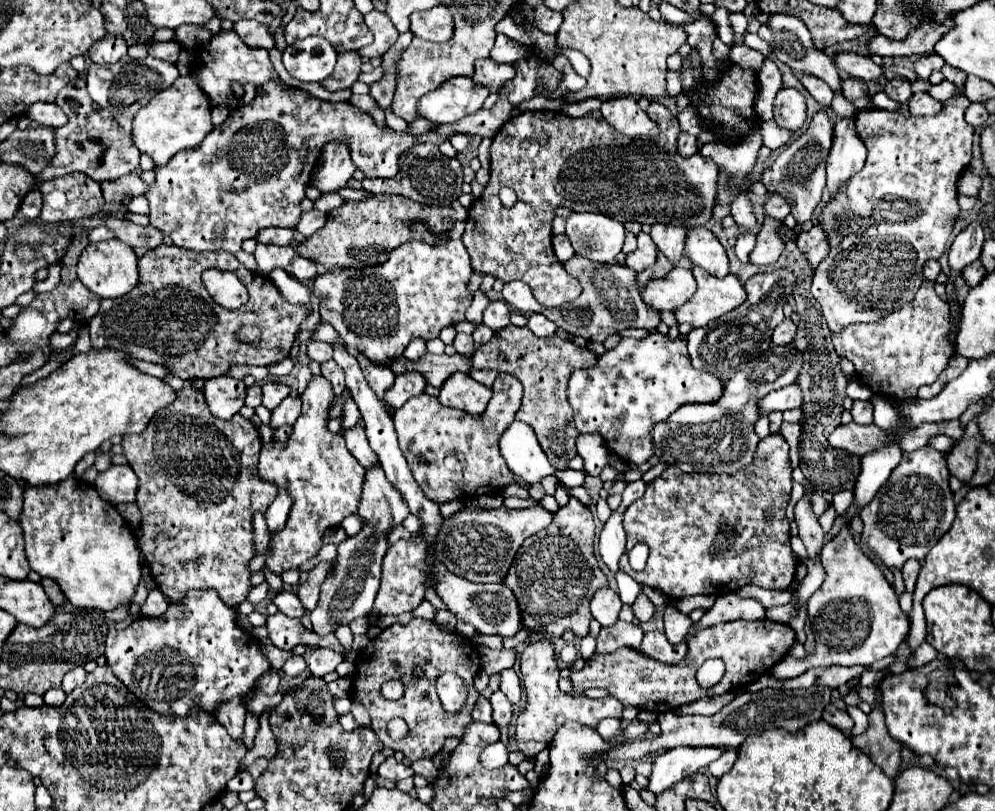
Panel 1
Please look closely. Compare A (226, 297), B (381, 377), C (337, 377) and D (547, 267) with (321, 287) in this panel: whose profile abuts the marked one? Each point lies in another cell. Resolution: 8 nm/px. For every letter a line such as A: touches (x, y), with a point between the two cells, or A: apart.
A: apart
B: touches (369, 359)
C: apart
D: touches (466, 248)

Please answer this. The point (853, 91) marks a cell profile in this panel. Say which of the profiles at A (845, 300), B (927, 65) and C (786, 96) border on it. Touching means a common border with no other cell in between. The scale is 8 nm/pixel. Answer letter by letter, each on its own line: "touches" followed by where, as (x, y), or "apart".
A: touches (864, 109)
B: apart
C: apart

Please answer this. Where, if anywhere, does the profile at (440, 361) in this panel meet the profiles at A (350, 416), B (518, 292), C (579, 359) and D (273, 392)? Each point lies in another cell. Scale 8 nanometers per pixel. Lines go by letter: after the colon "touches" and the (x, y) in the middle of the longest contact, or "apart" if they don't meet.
A: apart
B: apart
C: touches (472, 360)
D: apart

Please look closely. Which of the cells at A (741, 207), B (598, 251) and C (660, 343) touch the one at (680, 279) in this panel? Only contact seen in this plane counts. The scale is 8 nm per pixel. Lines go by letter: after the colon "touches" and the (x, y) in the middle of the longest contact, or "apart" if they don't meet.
A: apart
B: apart
C: apart

